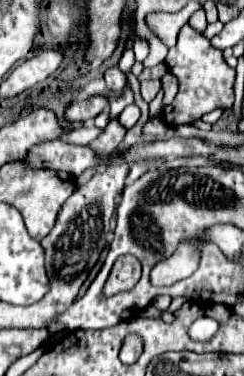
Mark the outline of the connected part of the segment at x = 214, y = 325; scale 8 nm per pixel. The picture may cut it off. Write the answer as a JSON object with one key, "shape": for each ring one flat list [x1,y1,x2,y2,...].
{"shape":[[200,316,196,322,194,322,194,330,190,330,190,338,192,340,210,340,218,330,218,322,210,316]]}

